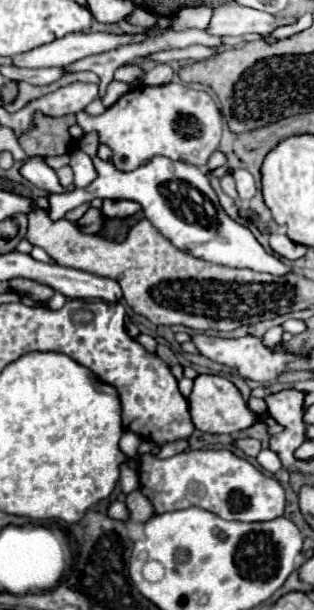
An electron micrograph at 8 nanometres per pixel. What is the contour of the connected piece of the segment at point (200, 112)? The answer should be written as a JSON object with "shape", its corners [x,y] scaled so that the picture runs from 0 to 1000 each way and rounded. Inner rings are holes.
{"shape":[[[535,136],[510,143],[459,139],[420,146],[325,189],[293,192],[274,182],[255,182],[242,185],[242,195],[268,218],[312,215],[318,234],[338,234],[357,244],[357,264],[389,280],[420,280],[490,254],[529,254],[554,264],[643,274],[688,248],[707,225],[707,189],[675,159],[573,136]],[[465,182],[503,185],[478,189]]]}

